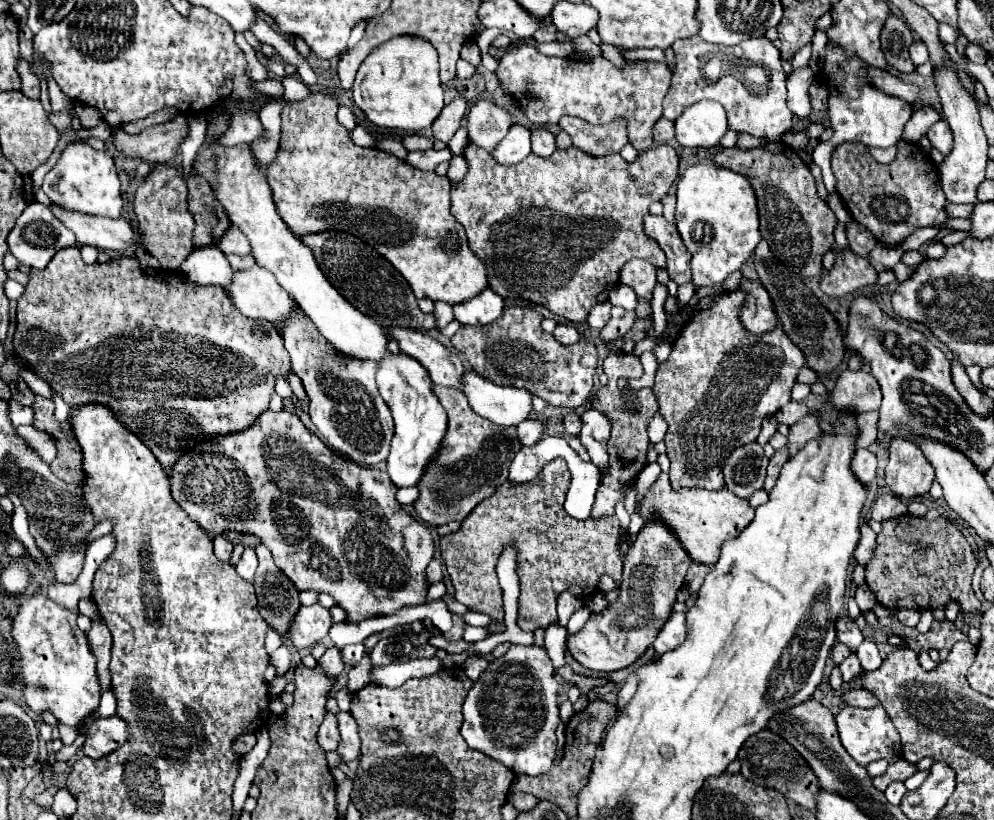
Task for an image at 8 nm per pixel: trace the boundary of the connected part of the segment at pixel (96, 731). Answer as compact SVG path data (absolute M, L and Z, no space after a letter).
M116 714L110 718L96 718L84 742L84 754L92 758L102 758L118 750L126 740L128 740L126 720L122 720Z

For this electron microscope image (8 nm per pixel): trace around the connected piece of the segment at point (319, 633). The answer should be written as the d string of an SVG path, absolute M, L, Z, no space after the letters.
M314 604L310 608L300 606L284 636L296 650L306 650L312 648L316 642L320 642L328 634L330 626L332 626L330 612L320 604Z

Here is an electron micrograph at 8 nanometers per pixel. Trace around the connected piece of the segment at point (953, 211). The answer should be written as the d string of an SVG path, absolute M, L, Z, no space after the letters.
M946 204L946 212L950 218L970 218L974 210L974 204L964 204L964 206L954 206L954 204Z

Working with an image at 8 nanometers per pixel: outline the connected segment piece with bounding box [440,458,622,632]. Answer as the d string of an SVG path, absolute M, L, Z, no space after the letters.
M556 458L528 484L502 484L488 500L482 500L466 516L458 532L440 538L442 560L446 562L458 602L474 612L484 612L498 622L502 620L502 588L498 586L496 562L508 542L518 548L518 626L526 632L556 622L556 600L562 592L572 592L576 598L584 600L598 590L598 582L604 574L612 576L616 584L620 582L620 522L616 516L606 516L606 520L572 518L564 510L570 480L572 474L566 460Z

